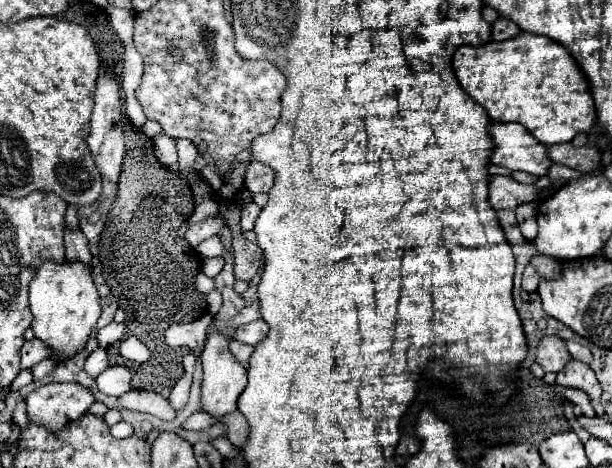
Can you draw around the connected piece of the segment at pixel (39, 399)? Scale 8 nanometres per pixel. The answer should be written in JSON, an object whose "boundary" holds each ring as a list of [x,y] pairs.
{"boundary":[[[45,384],[33,390],[31,394],[27,394],[25,402],[27,402],[29,422],[37,426],[45,426],[49,432],[55,434],[57,430],[63,430],[69,422],[75,422],[89,410],[89,406],[93,404],[93,394],[79,384]]]}

